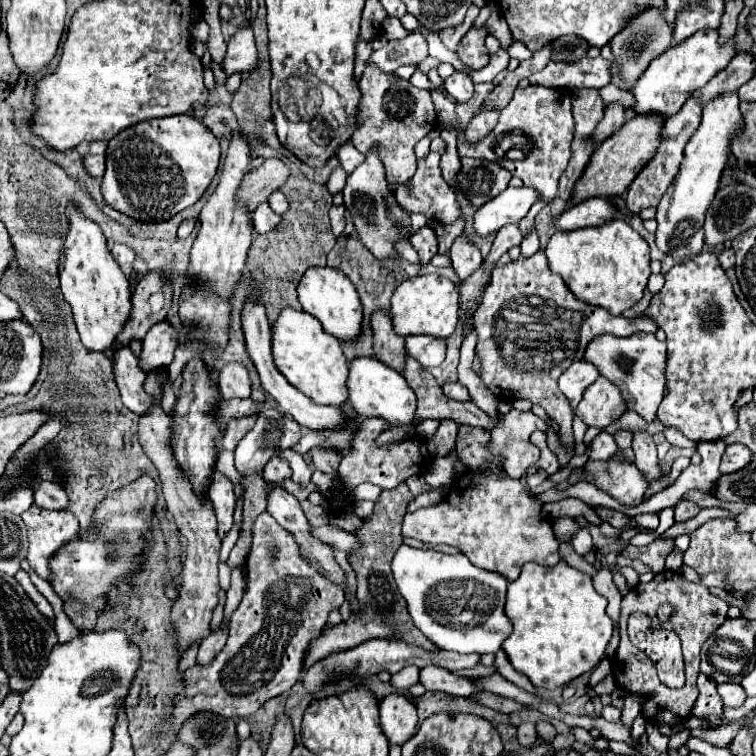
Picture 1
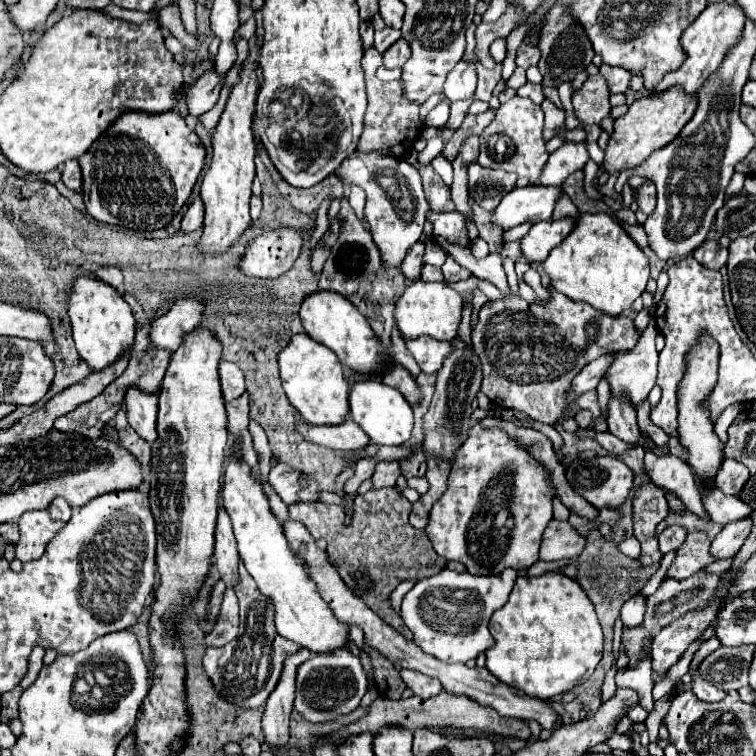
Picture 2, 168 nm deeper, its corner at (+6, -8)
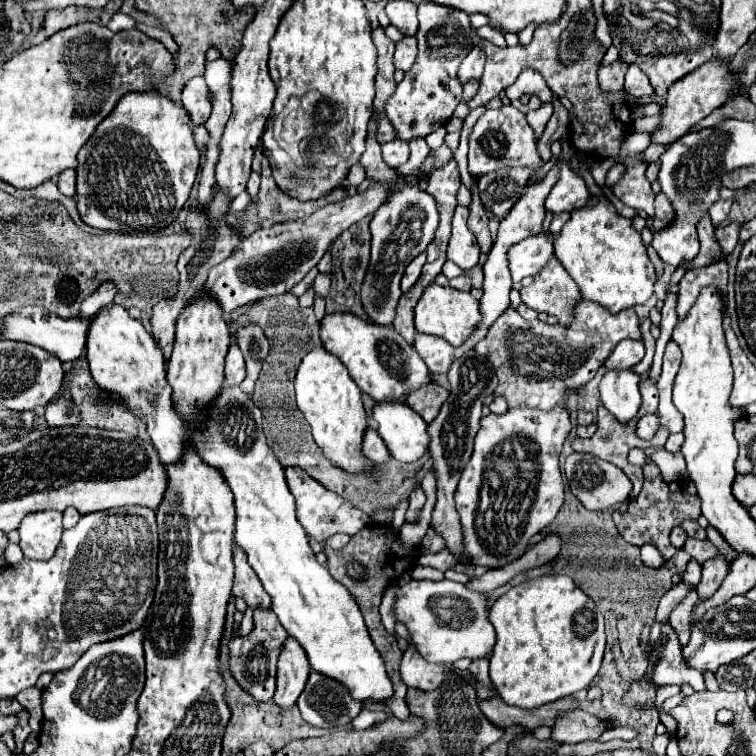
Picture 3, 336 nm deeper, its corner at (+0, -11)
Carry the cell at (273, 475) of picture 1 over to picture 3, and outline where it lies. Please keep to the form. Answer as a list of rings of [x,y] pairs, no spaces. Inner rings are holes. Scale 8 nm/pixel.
[[[285,467],[285,477],[287,477],[287,485],[295,497],[295,503],[297,503],[297,519],[303,525],[303,529],[307,531],[307,535],[311,535],[313,539],[323,543],[327,537],[331,537],[335,533],[355,535],[365,525],[371,523],[369,515],[365,515],[363,511],[357,511],[357,507],[353,507],[351,503],[341,499],[337,493],[329,491],[327,487],[321,487],[321,483],[317,483],[305,471],[301,471],[297,467]]]

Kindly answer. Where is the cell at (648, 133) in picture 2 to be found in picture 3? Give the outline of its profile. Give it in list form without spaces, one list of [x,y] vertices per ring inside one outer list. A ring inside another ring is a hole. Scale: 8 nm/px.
[[[707,61],[697,71],[691,71],[689,75],[685,75],[685,79],[679,79],[677,83],[673,83],[669,87],[669,91],[667,91],[665,105],[659,111],[661,123],[651,133],[651,143],[669,145],[669,143],[677,141],[679,137],[683,137],[685,133],[689,133],[689,129],[693,125],[697,125],[713,109],[721,107],[723,103],[727,103],[731,99],[731,95],[735,91],[733,83],[735,81],[733,81],[733,77],[727,71],[727,61]]]

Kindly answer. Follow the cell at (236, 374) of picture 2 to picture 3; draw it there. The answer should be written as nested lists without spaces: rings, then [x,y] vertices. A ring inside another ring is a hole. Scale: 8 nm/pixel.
[[[231,343],[227,359],[225,359],[225,383],[239,385],[245,379],[245,361],[235,343]]]

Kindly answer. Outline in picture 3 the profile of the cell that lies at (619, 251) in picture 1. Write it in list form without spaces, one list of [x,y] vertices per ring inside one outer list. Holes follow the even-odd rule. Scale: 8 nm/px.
[[[603,197],[595,207],[581,207],[581,213],[571,213],[569,223],[555,237],[555,257],[577,283],[581,297],[603,305],[611,313],[643,305],[653,295],[657,275],[641,235],[631,227],[631,219],[617,215],[615,207]],[[577,223],[581,223],[581,235]]]

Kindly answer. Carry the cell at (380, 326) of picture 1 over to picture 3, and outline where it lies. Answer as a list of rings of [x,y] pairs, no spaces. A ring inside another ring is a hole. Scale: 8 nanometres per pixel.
[[[431,381],[431,383],[419,387],[417,391],[411,391],[411,393],[407,395],[405,403],[407,403],[413,411],[417,411],[417,413],[423,417],[425,423],[431,423],[431,421],[437,417],[441,405],[445,403],[447,395],[449,395],[447,389],[443,389],[441,385],[437,385],[435,381]]]

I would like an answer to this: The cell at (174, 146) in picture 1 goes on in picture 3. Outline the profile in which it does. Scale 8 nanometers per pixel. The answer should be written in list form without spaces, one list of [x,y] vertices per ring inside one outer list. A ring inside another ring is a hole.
[[[129,93],[119,99],[117,107],[111,111],[109,119],[97,127],[89,143],[77,155],[77,207],[81,219],[103,231],[149,231],[157,233],[171,225],[183,205],[189,199],[191,187],[195,183],[199,165],[201,165],[201,151],[195,145],[191,133],[191,119],[183,107],[177,107],[173,101],[159,93]]]

